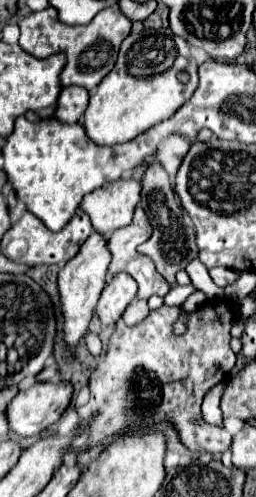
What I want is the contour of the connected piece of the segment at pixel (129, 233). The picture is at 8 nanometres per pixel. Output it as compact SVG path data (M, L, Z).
M136 207L136 213L134 213L132 223L130 223L128 227L116 229L116 231L108 237L108 241L106 241L106 247L108 247L110 255L112 255L112 261L110 261L110 267L108 267L110 277L114 277L116 273L122 273L122 271L128 273L128 275L132 275L132 277L136 279L136 283L138 283L138 295L136 295L138 299L148 299L148 297L152 297L152 295L164 297L164 295L170 291L170 285L168 285L166 279L156 271L156 267L152 265L152 259L146 257L146 255L140 255L140 253L136 251L136 247L138 247L140 243L148 241L150 235L152 235L152 227L150 227L150 223L148 223L148 217L146 217L146 213L144 213L142 207Z

